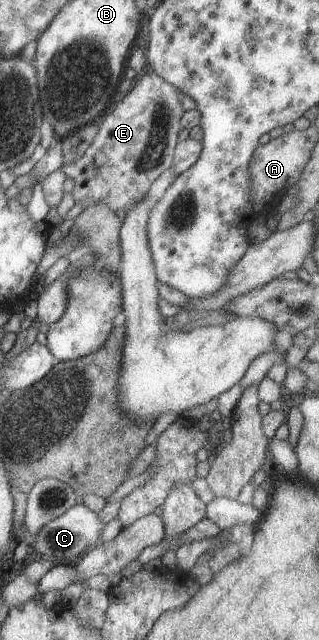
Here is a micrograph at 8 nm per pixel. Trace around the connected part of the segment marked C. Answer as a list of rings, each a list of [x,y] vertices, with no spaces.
[[[74,504],[66,513],[52,519],[35,533],[34,551],[46,559],[57,561],[73,561],[84,553],[90,545],[96,543],[102,535],[102,529],[106,526],[101,522],[98,514],[87,508],[84,504]]]

